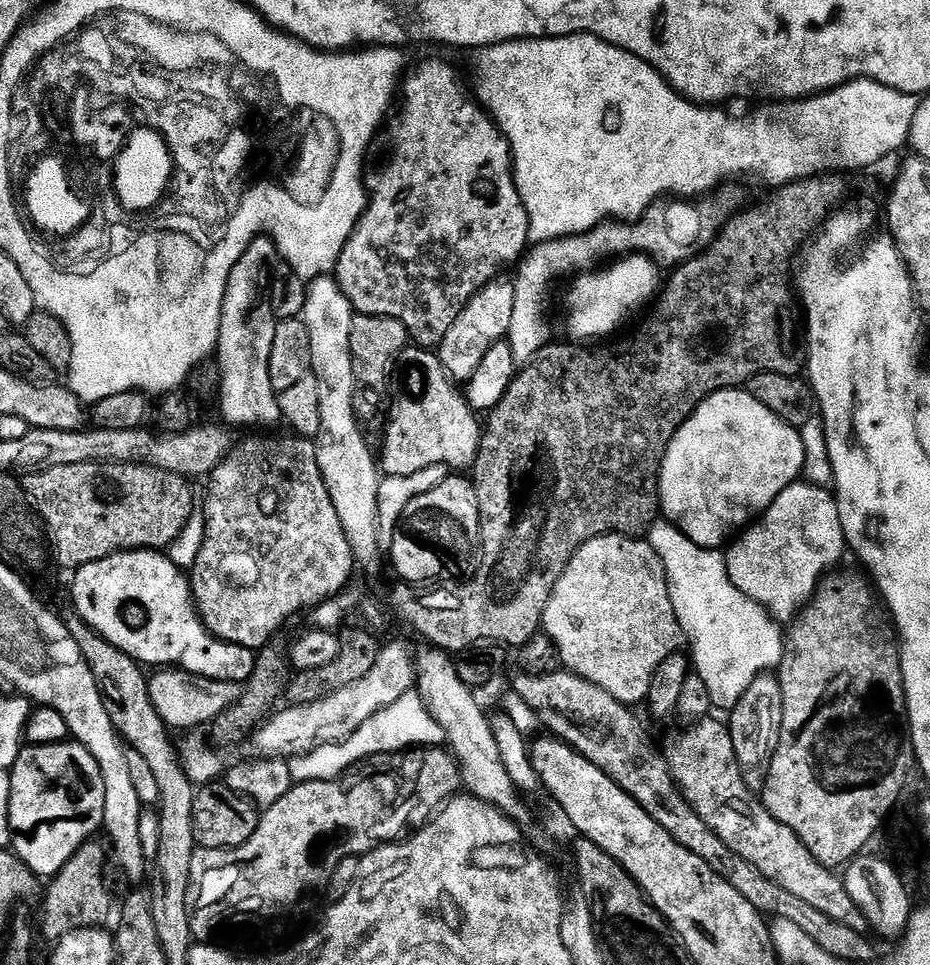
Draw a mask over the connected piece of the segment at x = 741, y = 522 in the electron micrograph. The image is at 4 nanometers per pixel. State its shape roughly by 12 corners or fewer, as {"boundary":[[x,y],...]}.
{"boundary":[[751,392],[707,396],[674,434],[663,515],[723,549],[809,460]]}

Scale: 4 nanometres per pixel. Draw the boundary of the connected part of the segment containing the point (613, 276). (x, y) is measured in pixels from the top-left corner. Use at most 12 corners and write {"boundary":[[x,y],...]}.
{"boundary":[[648,254],[577,275],[568,292],[576,342],[614,335],[661,291]]}

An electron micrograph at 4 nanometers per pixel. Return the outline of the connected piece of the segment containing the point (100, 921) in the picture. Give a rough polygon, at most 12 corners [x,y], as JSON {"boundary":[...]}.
{"boundary":[[85,842],[51,877],[44,936],[116,930],[107,848]]}

